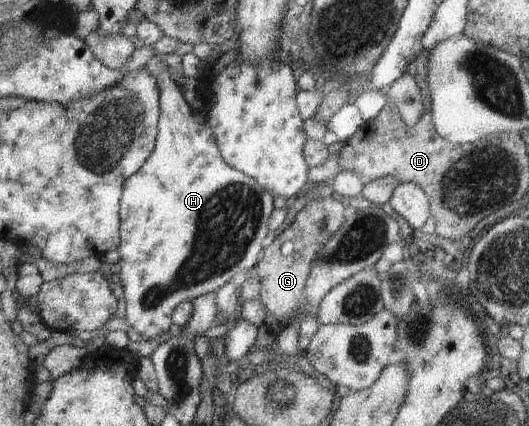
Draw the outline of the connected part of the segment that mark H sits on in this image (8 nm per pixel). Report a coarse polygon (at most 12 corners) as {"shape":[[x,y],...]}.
{"shape":[[155,55],[156,153],[121,199],[126,319],[257,267],[272,192]]}

